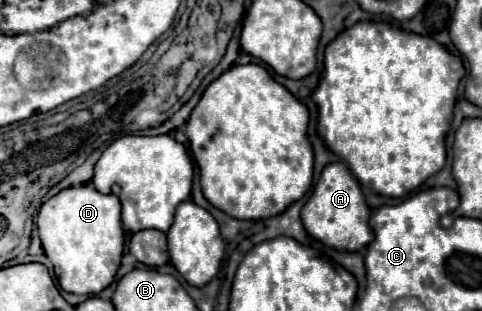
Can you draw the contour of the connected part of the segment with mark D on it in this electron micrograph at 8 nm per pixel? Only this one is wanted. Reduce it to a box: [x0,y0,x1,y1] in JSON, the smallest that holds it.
[37,184,125,294]

